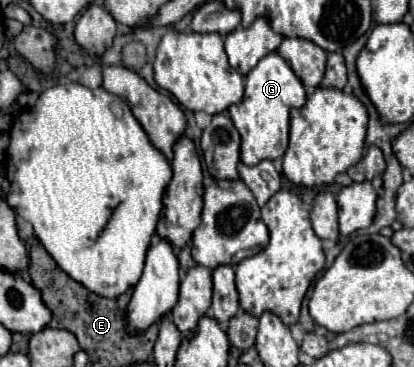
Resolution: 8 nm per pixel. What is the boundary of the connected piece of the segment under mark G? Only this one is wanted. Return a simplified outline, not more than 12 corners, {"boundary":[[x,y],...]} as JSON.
{"boundary":[[278,52],[246,76],[228,108],[240,160],[256,166],[288,148],[290,110],[304,84]]}

